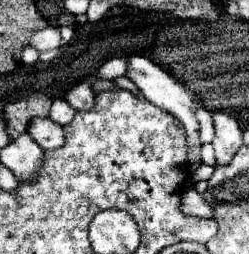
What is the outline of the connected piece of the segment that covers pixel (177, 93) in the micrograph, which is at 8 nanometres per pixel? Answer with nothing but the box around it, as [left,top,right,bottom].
[126,56,202,173]

